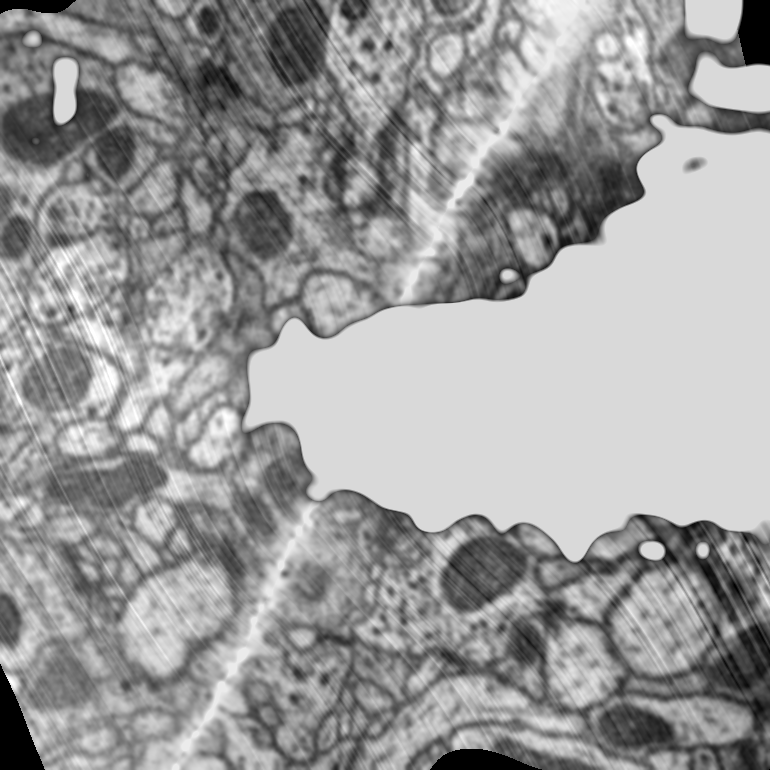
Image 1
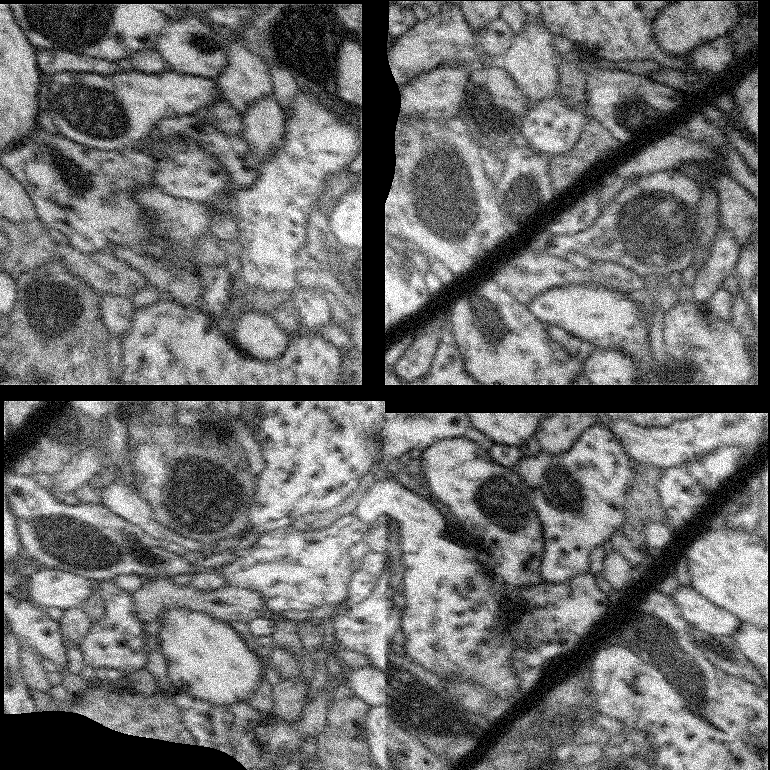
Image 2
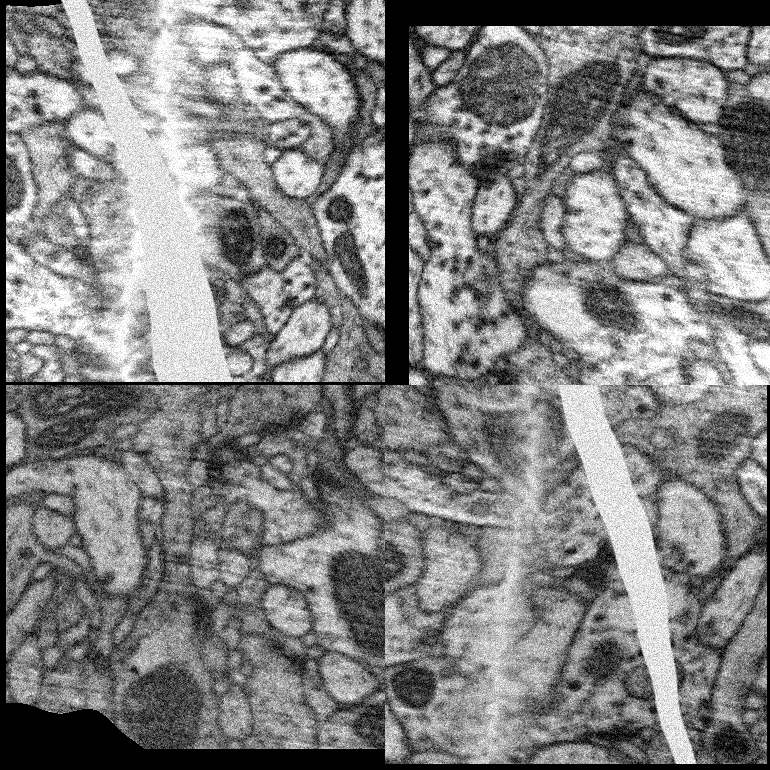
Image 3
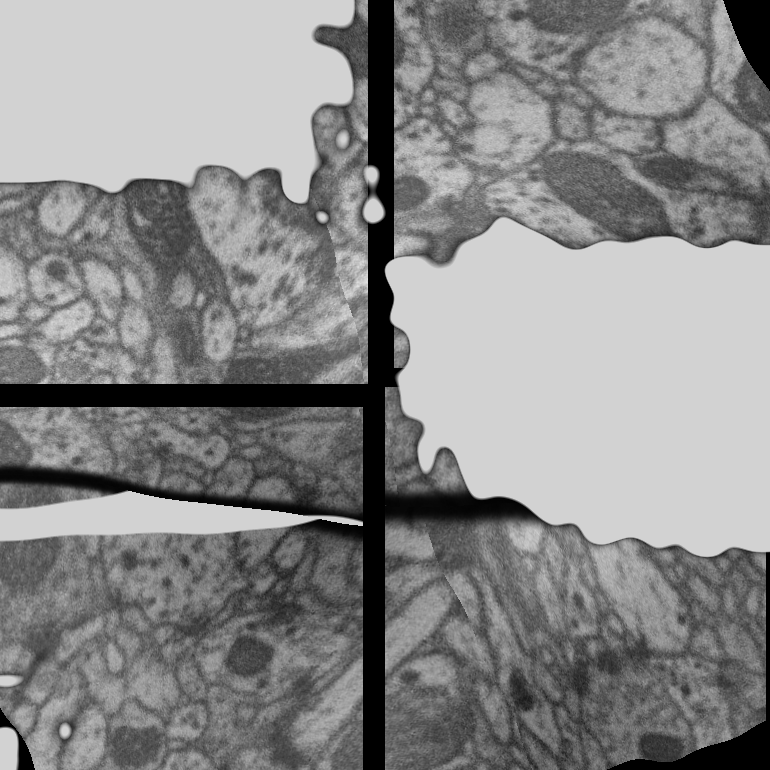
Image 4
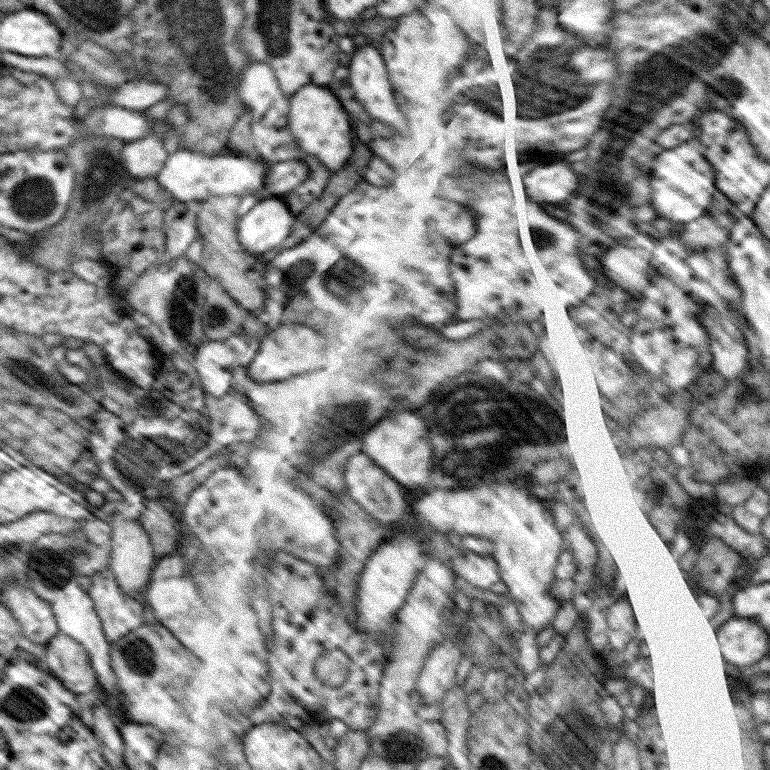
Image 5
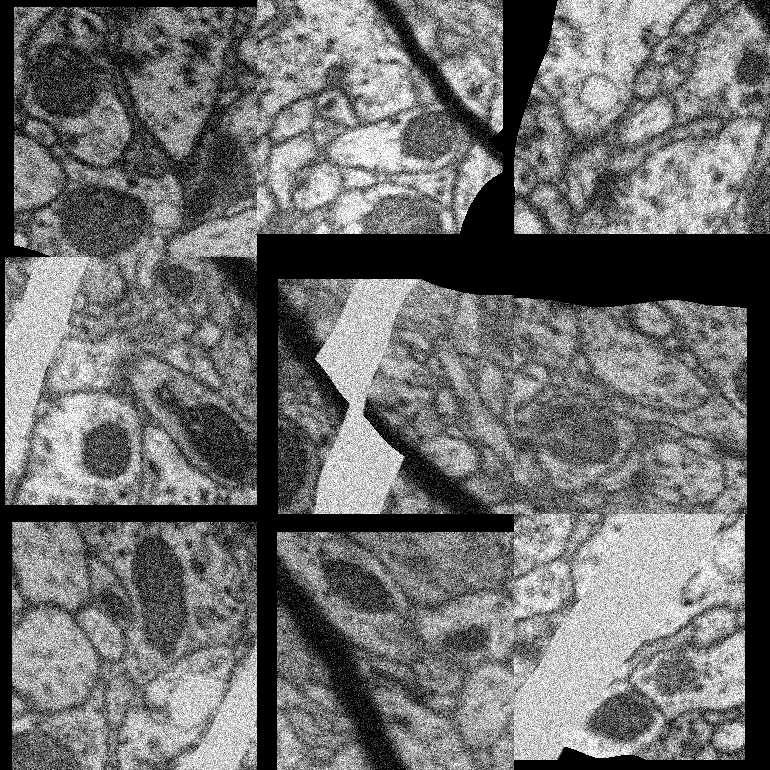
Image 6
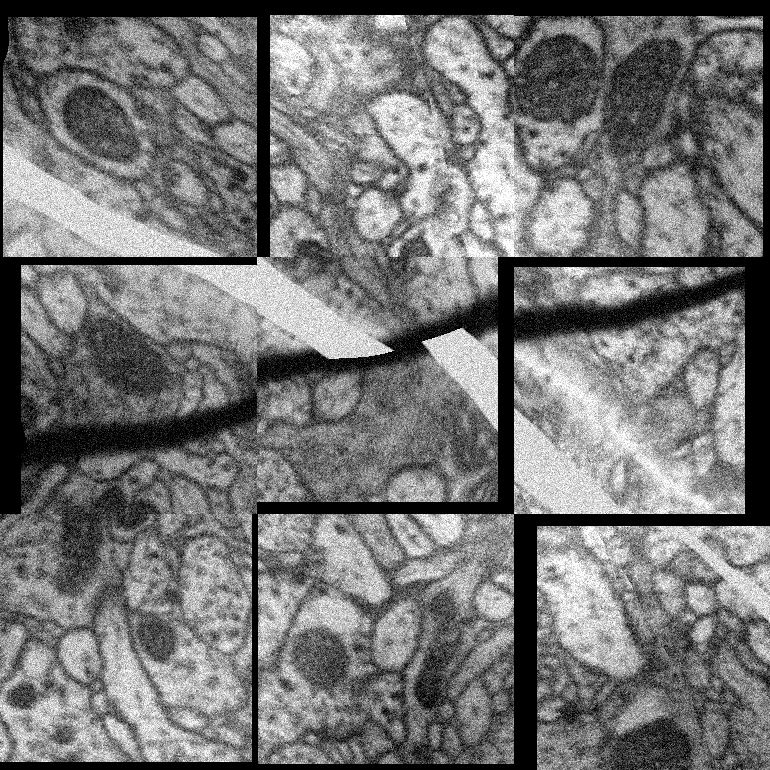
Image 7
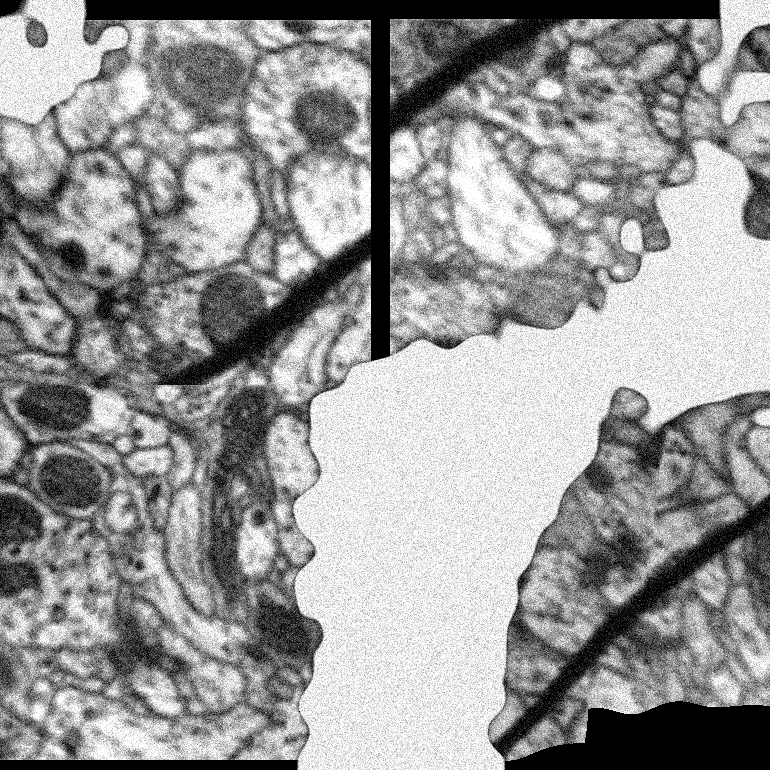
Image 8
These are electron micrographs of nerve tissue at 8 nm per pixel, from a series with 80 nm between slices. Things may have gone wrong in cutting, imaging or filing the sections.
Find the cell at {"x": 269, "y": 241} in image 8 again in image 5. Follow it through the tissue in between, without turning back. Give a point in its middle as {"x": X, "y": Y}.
{"x": 710, "y": 231}

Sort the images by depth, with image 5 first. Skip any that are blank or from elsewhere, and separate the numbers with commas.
5, 3, 7, 1, 8, 4, 2, 6

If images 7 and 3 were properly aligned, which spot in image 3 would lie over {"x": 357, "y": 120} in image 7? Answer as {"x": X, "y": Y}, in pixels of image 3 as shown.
{"x": 267, "y": 85}

